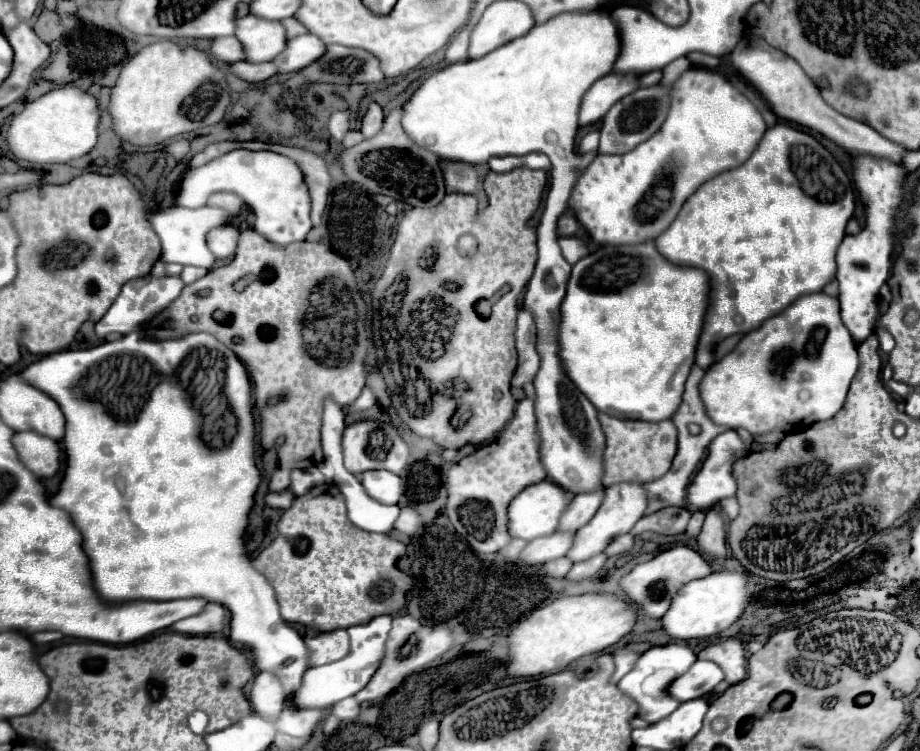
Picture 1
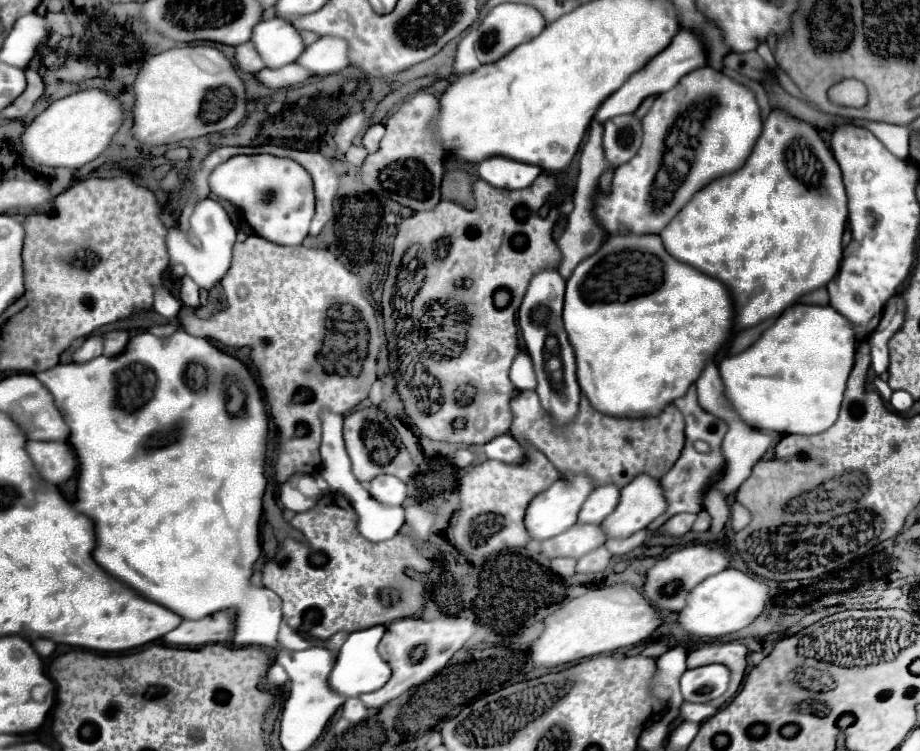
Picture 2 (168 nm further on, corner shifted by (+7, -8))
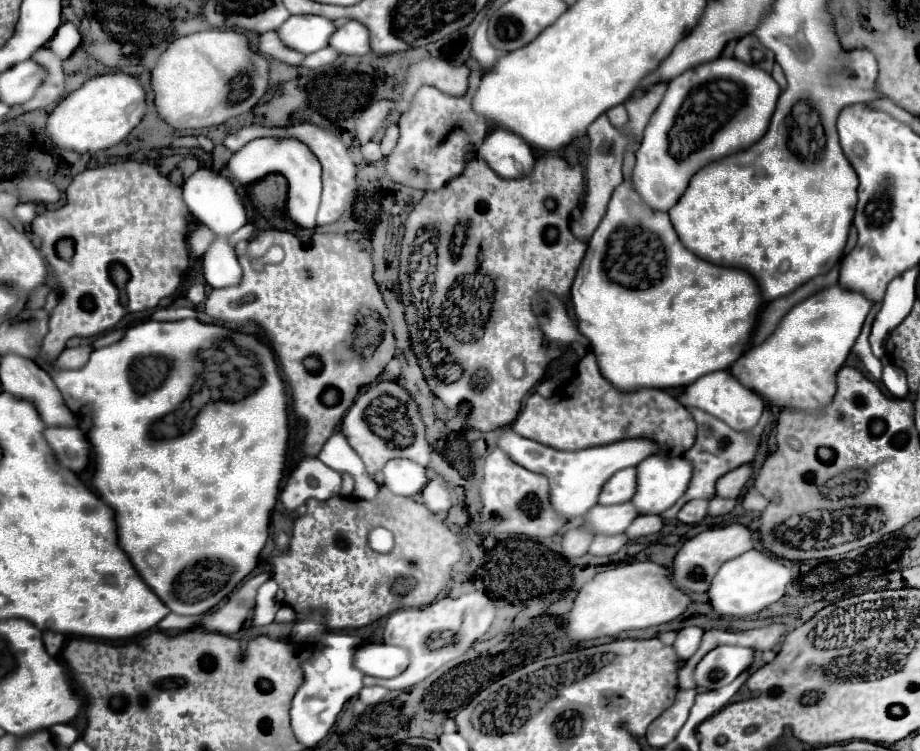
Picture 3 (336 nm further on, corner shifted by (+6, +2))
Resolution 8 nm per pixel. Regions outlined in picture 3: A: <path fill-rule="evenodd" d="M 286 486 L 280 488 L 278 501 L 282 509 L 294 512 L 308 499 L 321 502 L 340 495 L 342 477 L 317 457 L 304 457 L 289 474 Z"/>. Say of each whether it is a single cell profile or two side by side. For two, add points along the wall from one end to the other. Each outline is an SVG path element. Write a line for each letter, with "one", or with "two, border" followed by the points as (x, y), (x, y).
A: one

